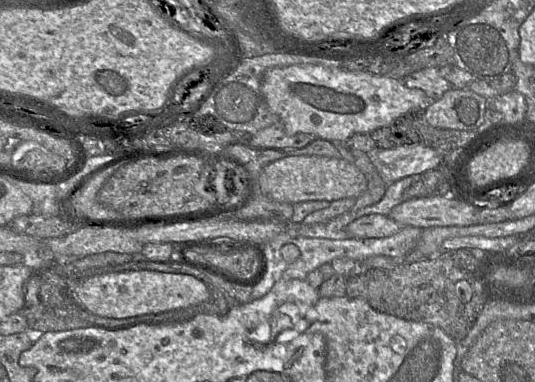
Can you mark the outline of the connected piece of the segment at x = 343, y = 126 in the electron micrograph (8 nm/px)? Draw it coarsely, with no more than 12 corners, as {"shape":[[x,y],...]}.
{"shape":[[318,64],[268,70],[288,135],[345,141],[433,101],[401,79]]}

